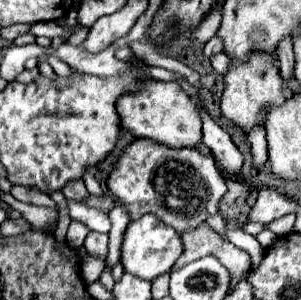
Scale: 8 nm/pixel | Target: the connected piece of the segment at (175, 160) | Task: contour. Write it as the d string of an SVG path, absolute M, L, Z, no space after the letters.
M137 138L123 150L107 178L107 188L127 208L131 220L137 220L143 214L155 214L161 222L169 224L179 234L187 232L189 228L197 228L209 214L215 214L219 210L219 198L227 190L225 180L221 178L221 172L211 156L203 156L195 148L165 148L163 144L153 144L145 138Z

